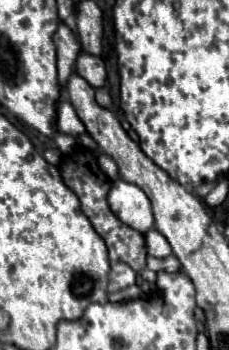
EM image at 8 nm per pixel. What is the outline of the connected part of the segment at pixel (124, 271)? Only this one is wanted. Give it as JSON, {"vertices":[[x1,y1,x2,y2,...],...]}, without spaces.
{"vertices":[[113,261,111,271,109,271,109,287,107,287,107,291,113,293,113,291,121,291,125,287,131,287,135,283,135,279,137,279,137,273,127,263]]}

